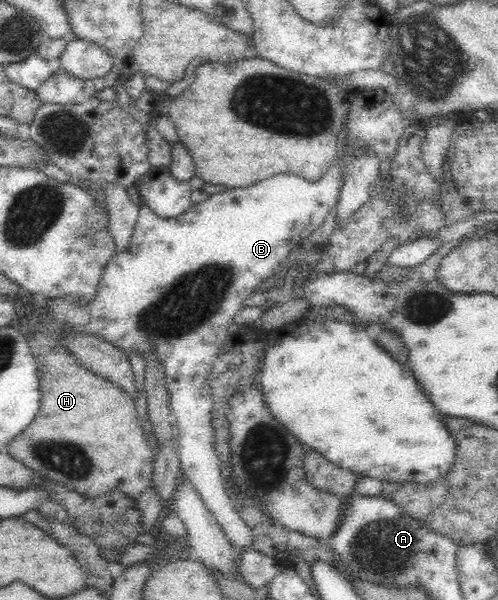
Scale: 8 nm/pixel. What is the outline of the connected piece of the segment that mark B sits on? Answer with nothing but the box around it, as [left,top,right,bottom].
[23,89,413,557]

